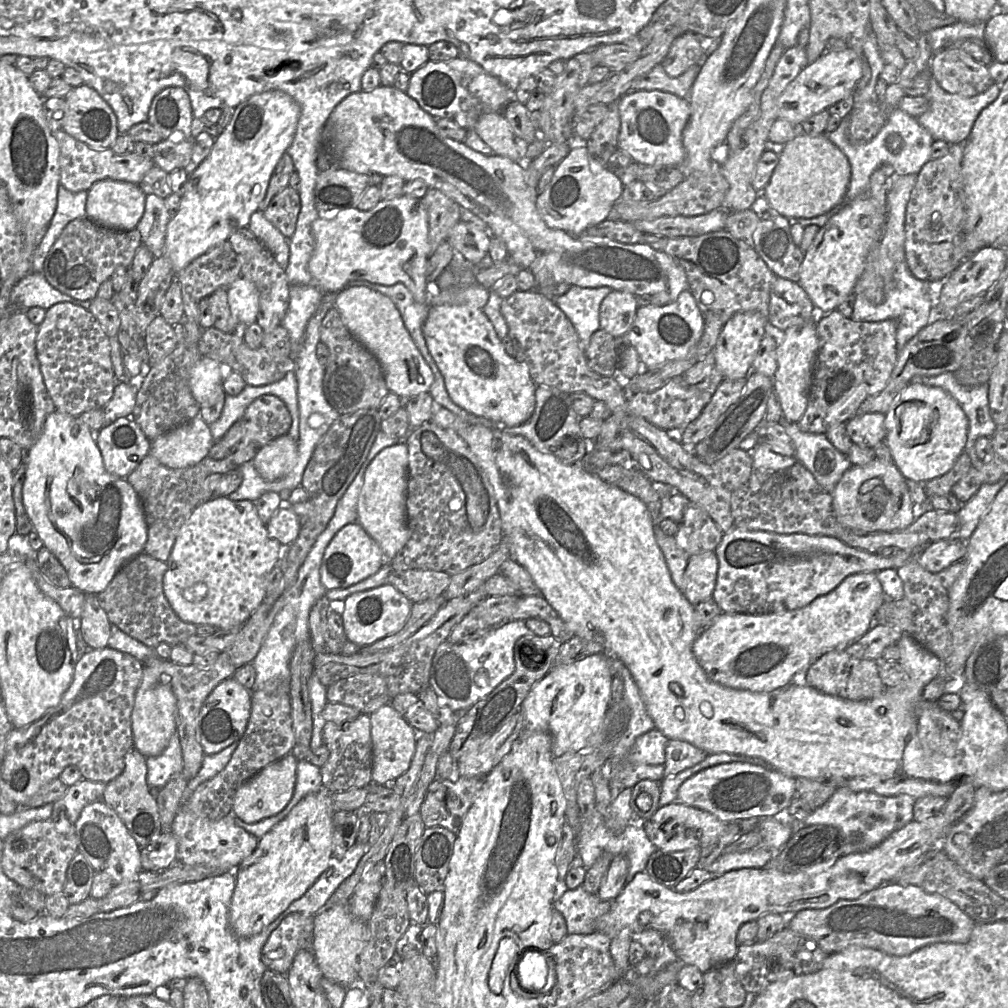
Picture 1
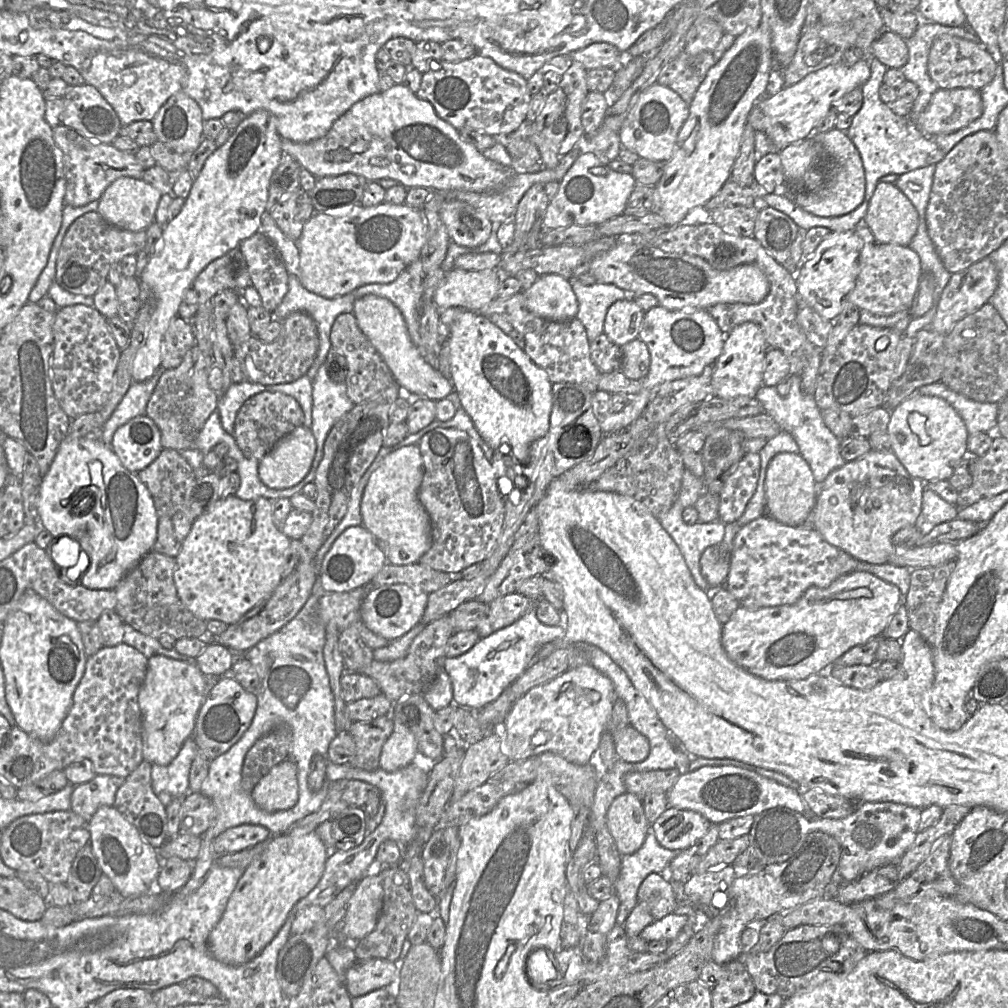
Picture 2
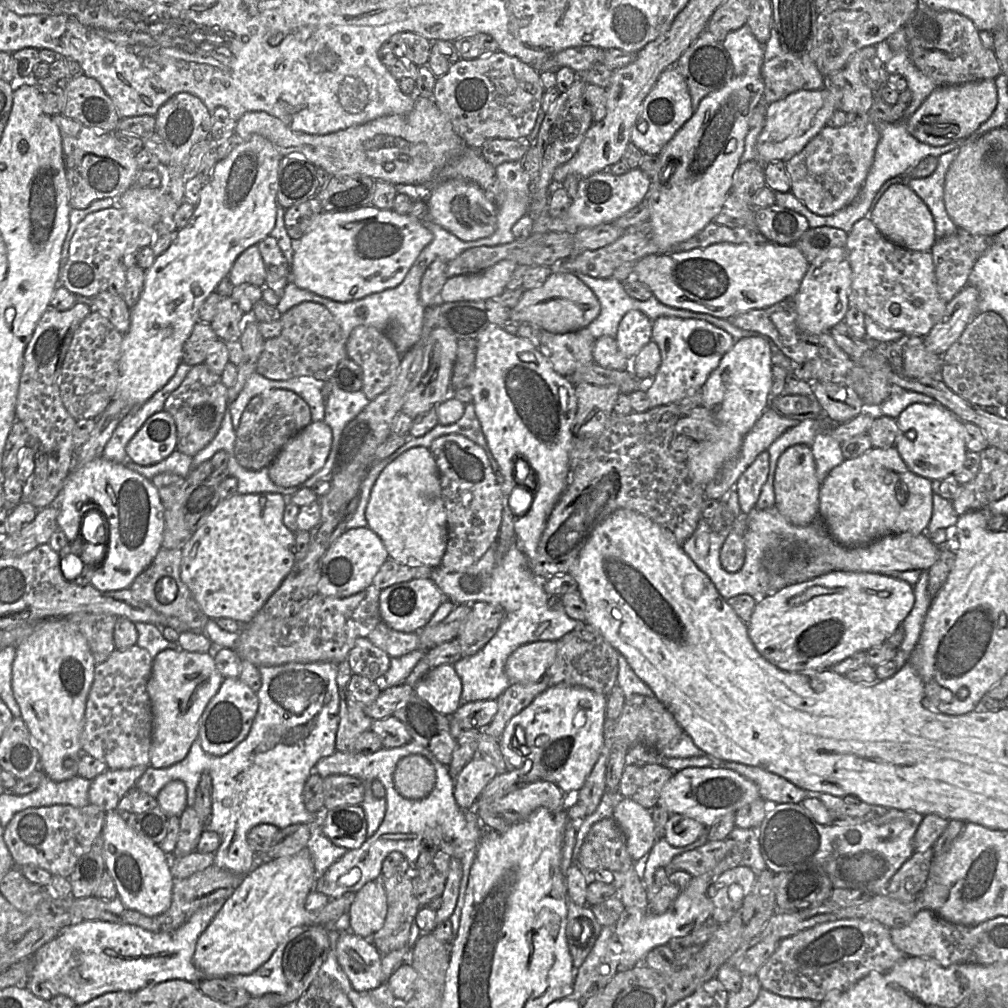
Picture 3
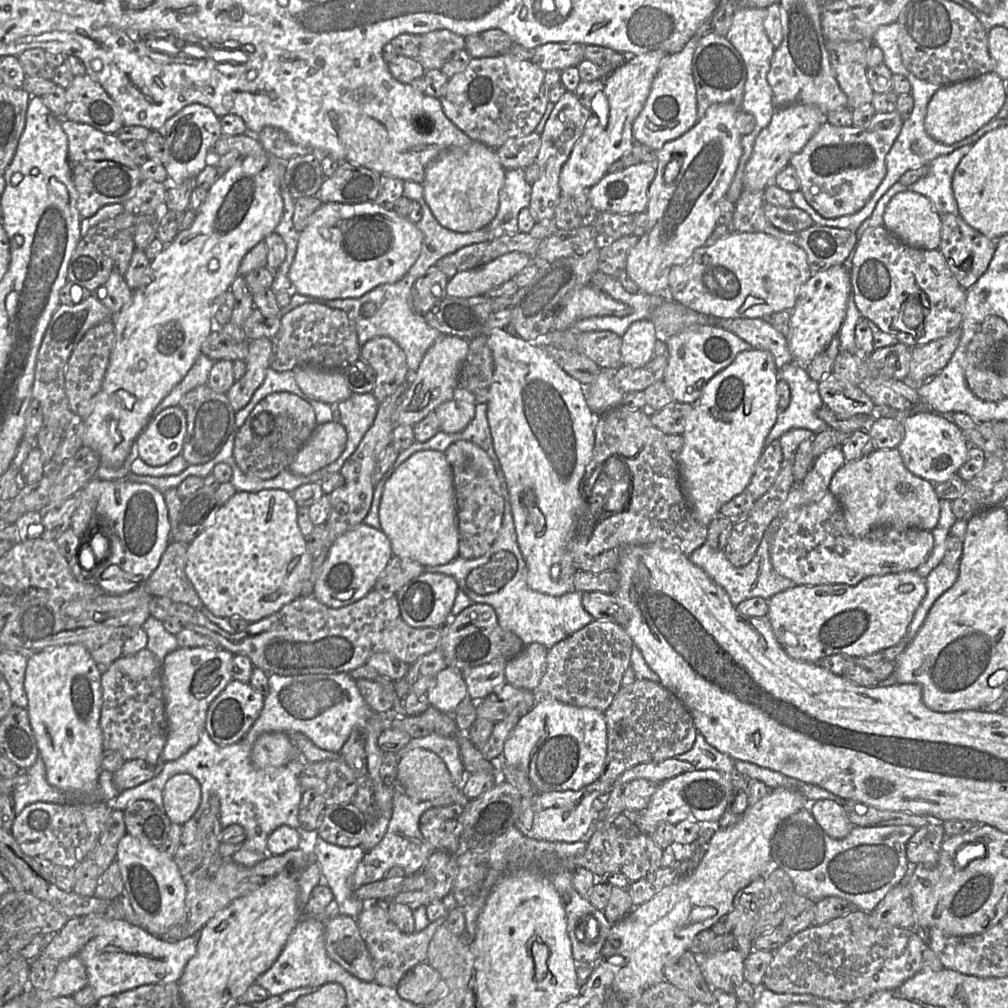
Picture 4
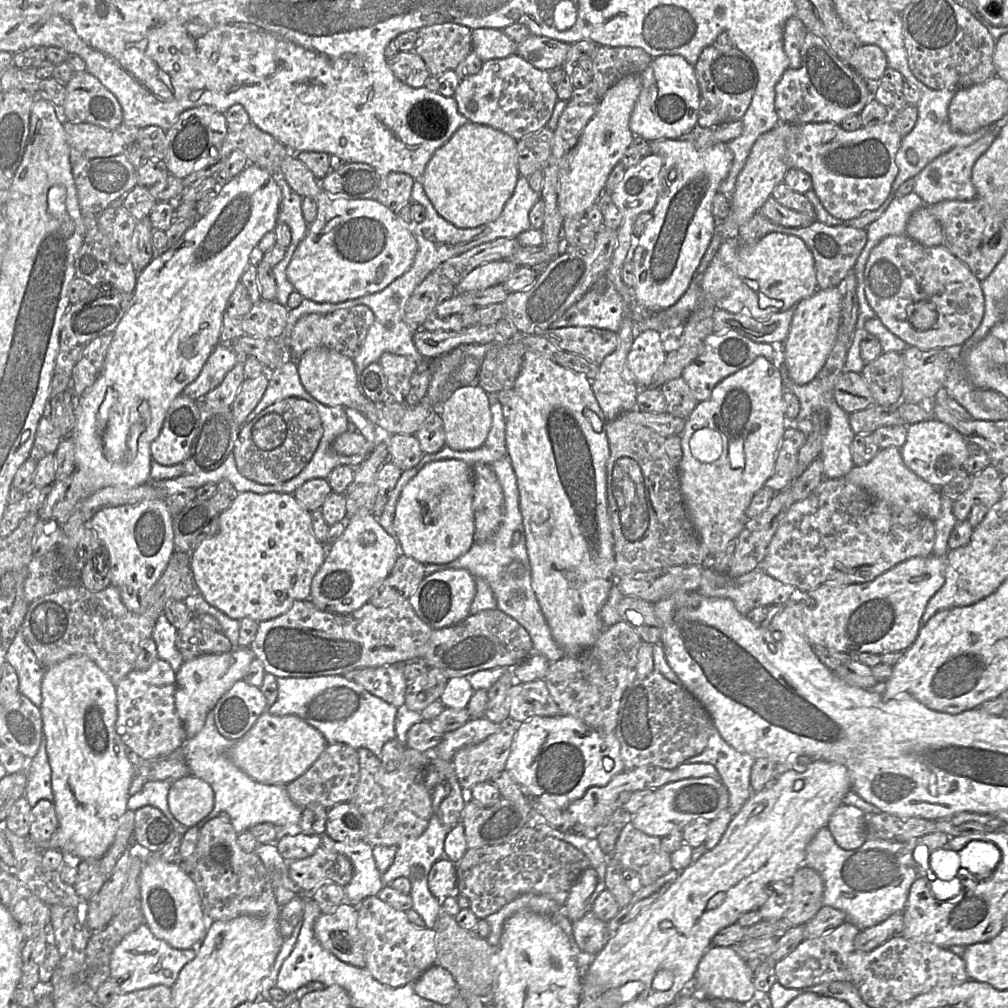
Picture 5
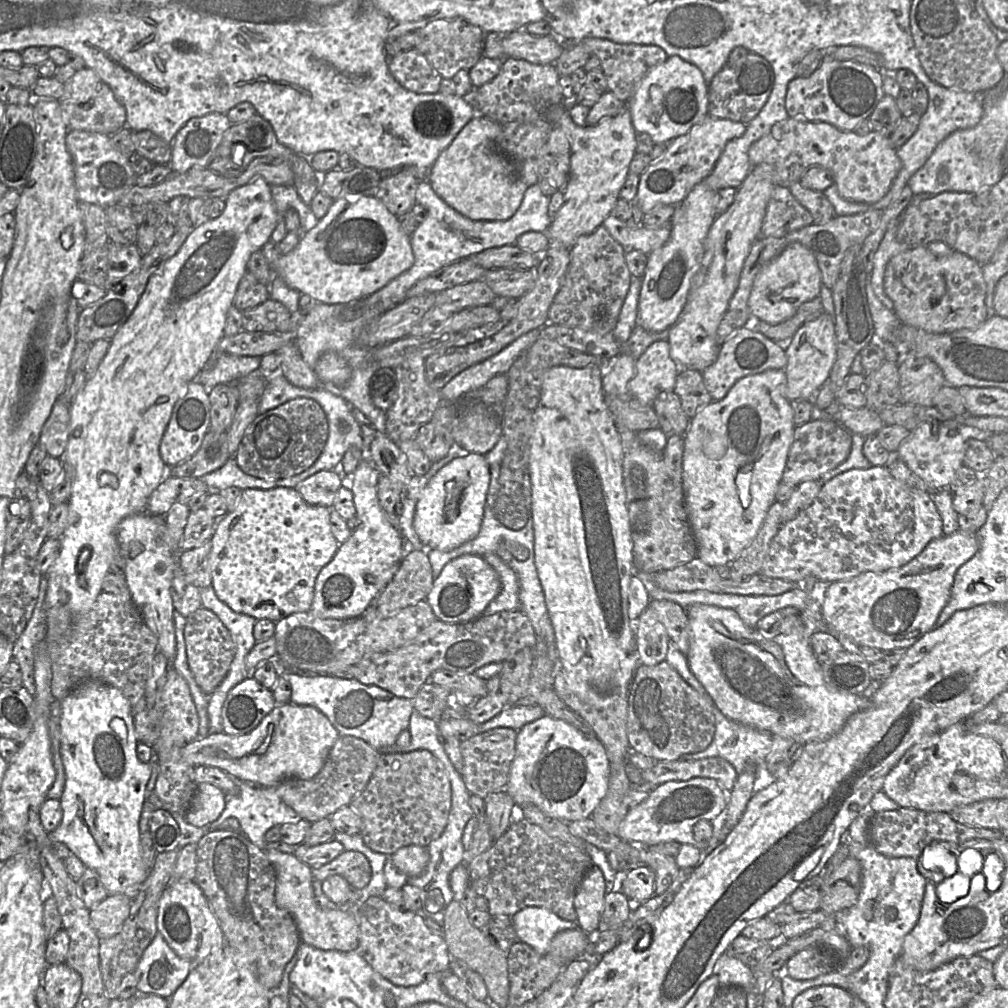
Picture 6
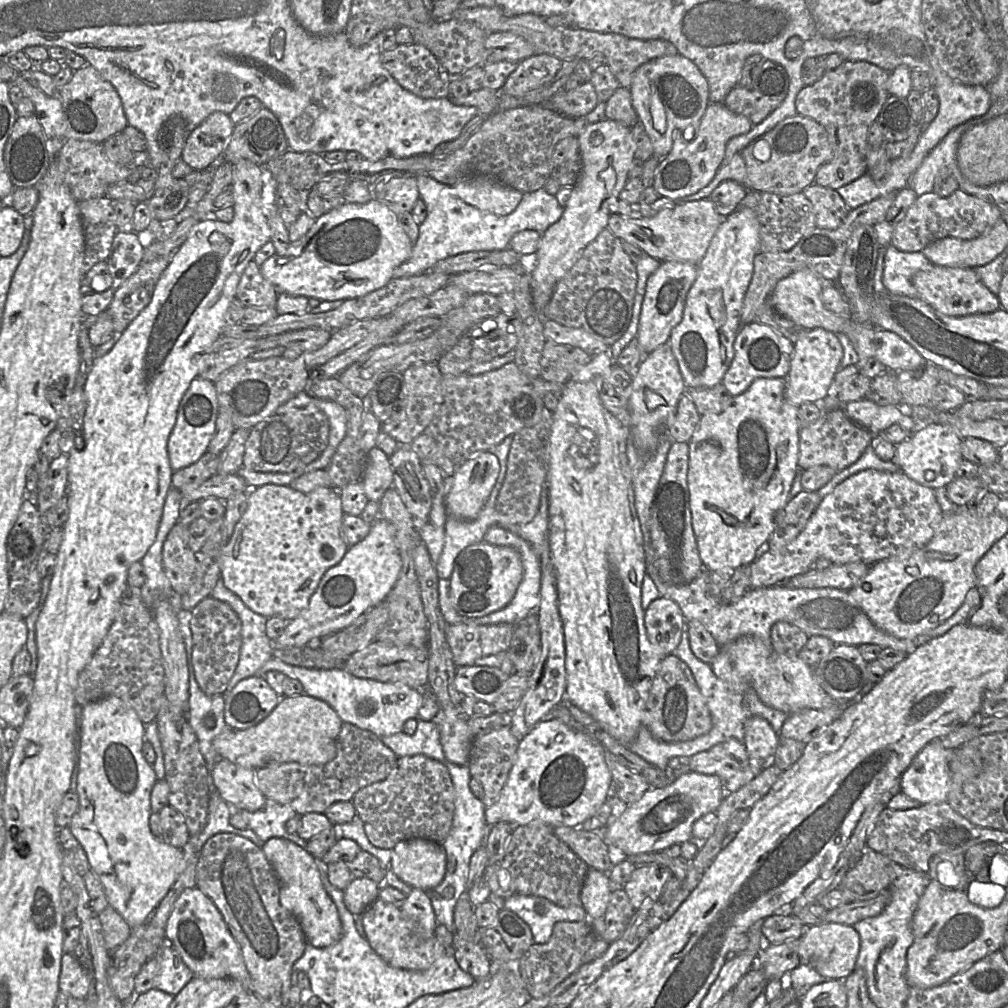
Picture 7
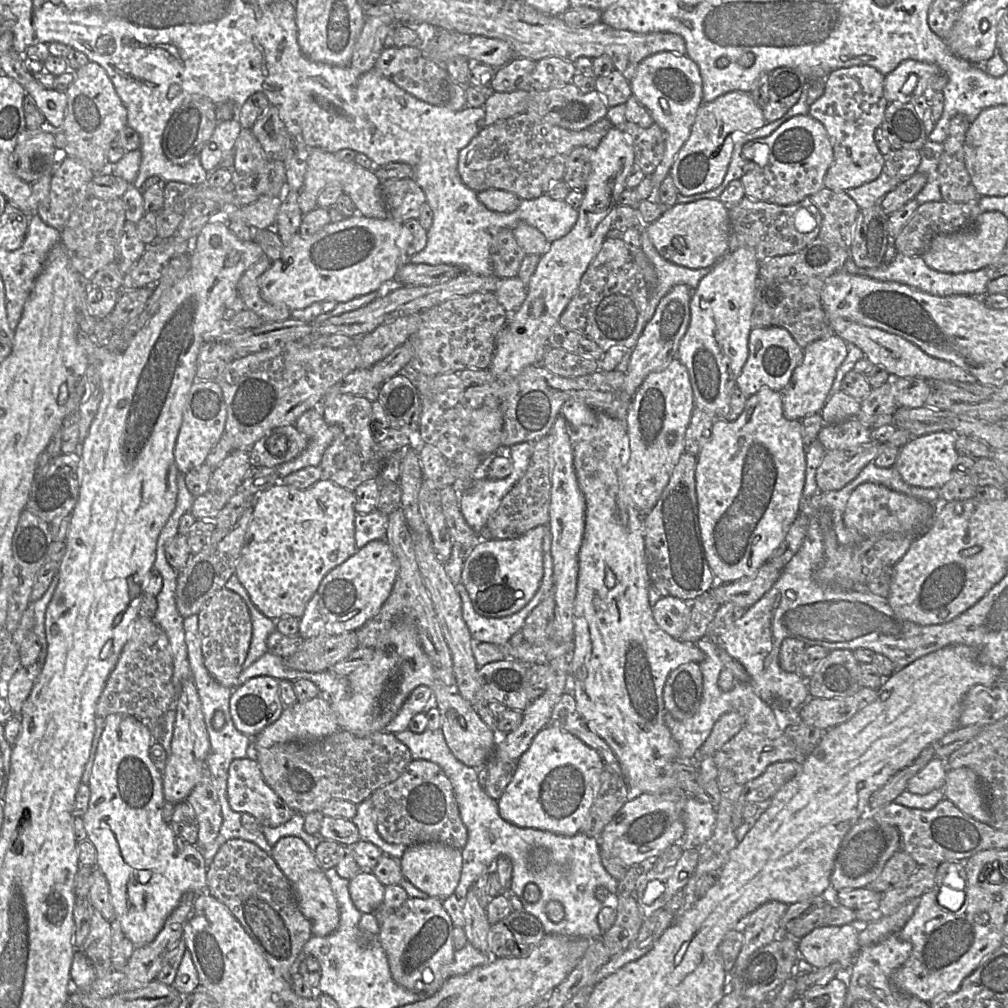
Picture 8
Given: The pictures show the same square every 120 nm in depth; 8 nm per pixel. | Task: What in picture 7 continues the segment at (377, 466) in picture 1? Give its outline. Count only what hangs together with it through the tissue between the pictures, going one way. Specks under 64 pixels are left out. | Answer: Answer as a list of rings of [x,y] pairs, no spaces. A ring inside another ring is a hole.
[[[481,451],[459,464],[451,477],[445,477],[445,505],[449,517],[472,520],[485,505],[500,472],[500,463],[492,451]]]

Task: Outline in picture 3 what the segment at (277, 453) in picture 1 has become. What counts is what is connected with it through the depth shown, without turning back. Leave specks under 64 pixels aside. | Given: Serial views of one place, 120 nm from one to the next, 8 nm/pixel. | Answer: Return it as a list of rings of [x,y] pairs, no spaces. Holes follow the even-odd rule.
[[[324,421],[311,422],[293,436],[281,449],[268,467],[268,474],[273,483],[281,487],[293,487],[302,484],[326,463],[332,446],[332,429]]]

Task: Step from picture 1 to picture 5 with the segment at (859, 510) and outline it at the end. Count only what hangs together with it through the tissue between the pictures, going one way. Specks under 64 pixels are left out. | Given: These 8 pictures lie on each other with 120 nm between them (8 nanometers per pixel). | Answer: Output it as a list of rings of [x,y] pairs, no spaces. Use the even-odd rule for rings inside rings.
[[[899,448],[881,449],[866,465],[855,465],[845,476],[850,482],[863,487],[881,503],[893,509],[910,509],[913,512],[935,521],[941,512],[940,489],[924,481],[904,463]]]

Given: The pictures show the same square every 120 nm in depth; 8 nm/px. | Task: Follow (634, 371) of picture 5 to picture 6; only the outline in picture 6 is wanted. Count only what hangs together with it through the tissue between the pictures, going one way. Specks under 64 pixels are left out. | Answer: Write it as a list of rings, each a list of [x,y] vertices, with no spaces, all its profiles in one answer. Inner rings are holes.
[[[668,340],[655,341],[635,361],[635,375],[629,382],[630,394],[640,403],[652,406],[654,400],[661,392],[674,392],[680,370],[680,367],[670,355],[670,345]]]

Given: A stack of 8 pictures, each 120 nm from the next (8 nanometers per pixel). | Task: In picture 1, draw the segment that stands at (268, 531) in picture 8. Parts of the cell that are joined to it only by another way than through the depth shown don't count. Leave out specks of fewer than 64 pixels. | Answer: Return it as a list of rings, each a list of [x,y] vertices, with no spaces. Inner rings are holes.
[[[220,496],[198,505],[179,530],[166,561],[163,591],[176,615],[184,622],[211,625],[218,630],[242,626],[265,599],[267,577],[283,553],[284,546],[269,536],[253,501]]]

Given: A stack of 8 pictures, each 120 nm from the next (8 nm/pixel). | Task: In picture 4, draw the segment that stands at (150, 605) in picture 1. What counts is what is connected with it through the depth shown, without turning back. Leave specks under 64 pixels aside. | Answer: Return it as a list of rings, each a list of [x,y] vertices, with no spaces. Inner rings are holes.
[[[170,540],[159,565],[144,582],[144,589],[153,597],[168,598],[201,611],[203,603],[185,574],[186,551],[187,545]]]

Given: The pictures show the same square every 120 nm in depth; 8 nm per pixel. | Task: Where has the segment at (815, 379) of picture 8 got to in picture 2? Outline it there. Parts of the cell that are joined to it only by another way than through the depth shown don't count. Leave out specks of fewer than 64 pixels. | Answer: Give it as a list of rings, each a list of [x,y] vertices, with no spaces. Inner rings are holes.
[[[855,230],[831,232],[815,252],[803,260],[795,274],[801,302],[811,307],[823,319],[837,321],[844,303],[855,287],[859,273],[860,250],[861,240]]]

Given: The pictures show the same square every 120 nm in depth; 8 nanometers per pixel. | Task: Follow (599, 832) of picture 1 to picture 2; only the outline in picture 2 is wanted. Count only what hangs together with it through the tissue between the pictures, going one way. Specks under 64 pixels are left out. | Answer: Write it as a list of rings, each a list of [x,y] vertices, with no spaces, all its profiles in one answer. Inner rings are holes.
[[[649,828],[641,848],[633,854],[621,855],[621,869],[617,880],[614,882],[614,891],[619,899],[619,912],[617,923],[623,924],[629,913],[638,904],[638,889],[643,880],[651,873],[665,871],[679,852],[683,850],[669,850],[660,845],[653,831]]]

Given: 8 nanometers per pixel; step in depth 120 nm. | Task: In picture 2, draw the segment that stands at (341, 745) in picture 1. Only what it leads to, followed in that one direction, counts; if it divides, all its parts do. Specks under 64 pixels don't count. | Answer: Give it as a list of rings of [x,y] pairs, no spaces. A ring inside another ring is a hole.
[[[390,715],[381,716],[370,721],[354,721],[350,726],[348,733],[353,737],[356,752],[351,761],[344,764],[350,764],[353,767],[366,771],[372,771],[378,768],[382,747],[393,732],[394,722]]]

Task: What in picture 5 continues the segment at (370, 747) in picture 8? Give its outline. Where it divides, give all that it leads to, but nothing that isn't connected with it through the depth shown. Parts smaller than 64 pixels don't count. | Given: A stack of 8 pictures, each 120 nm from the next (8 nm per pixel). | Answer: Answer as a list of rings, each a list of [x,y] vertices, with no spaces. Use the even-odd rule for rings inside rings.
[[[329,744],[315,763],[300,777],[286,786],[289,797],[302,809],[319,804],[327,810],[337,804],[349,802],[359,783],[360,768],[357,749],[345,744]]]

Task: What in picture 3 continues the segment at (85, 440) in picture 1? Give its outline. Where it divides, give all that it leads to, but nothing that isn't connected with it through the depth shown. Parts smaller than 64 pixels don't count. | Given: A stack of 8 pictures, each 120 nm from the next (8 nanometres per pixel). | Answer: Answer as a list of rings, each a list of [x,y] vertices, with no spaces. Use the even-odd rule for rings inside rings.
[[[97,458],[67,476],[57,499],[50,505],[59,508],[57,524],[68,541],[82,543],[81,521],[86,513],[97,511],[105,524],[106,554],[90,579],[90,585],[100,591],[127,589],[135,578],[154,560],[162,548],[165,528],[164,507],[151,480],[126,467]]]

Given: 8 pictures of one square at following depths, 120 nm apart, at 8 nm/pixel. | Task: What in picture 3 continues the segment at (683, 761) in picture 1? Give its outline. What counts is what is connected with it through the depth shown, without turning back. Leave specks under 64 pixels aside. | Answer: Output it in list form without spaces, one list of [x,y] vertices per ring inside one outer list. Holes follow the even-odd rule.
[[[627,763],[619,793],[623,798],[631,799],[651,811],[658,803],[661,790],[674,773],[660,764]]]

